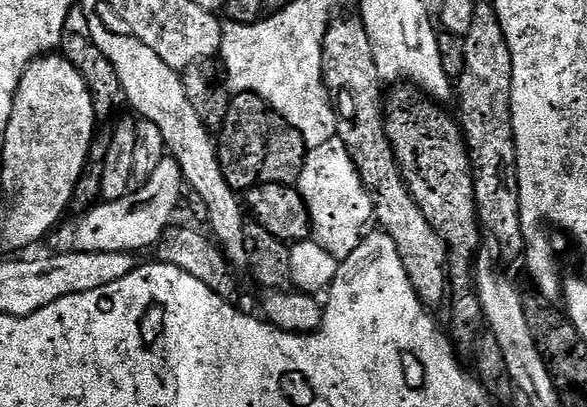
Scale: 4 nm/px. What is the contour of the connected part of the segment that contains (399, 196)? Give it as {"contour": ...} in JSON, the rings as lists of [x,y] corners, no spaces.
{"contour":[[[338,17],[329,26],[327,36],[323,40],[323,64],[321,65],[325,88],[329,93],[329,103],[337,114],[337,137],[341,138],[354,161],[358,176],[365,186],[370,200],[373,201],[373,218],[381,226],[380,229],[391,240],[395,240],[395,252],[399,252],[399,260],[403,260],[403,269],[407,272],[407,280],[411,280],[411,288],[419,296],[419,300],[427,308],[434,308],[447,298],[447,247],[444,240],[431,228],[431,224],[423,216],[419,204],[411,196],[409,186],[403,180],[401,169],[393,149],[389,143],[389,137],[385,134],[386,115],[381,114],[381,89],[383,83],[379,72],[375,68],[375,60],[371,52],[371,40],[367,40],[365,25],[360,17]]]}

